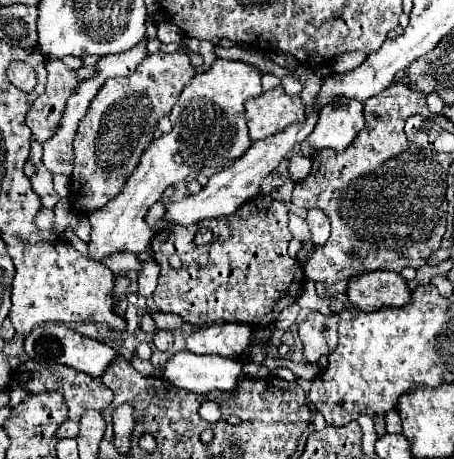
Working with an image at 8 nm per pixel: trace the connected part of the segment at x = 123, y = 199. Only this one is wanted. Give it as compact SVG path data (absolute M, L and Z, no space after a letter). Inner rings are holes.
M214 60L210 70L192 78L170 112L170 122L174 124L172 130L150 142L120 194L104 208L88 214L92 226L88 252L92 260L102 262L116 252L146 250L154 232L144 218L148 208L162 198L166 188L184 182L190 174L196 174L202 168L224 166L226 160L244 156L252 144L244 118L244 102L262 94L260 78L262 72L258 68L232 60Z

